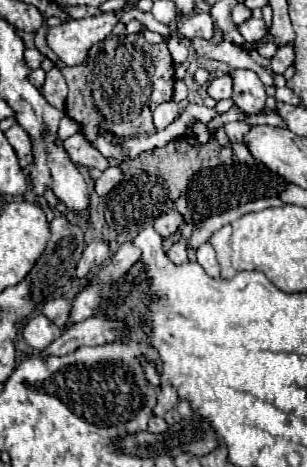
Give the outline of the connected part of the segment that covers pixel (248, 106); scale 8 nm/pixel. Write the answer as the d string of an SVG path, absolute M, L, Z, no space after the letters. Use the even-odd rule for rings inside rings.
M234 69L232 81L234 81L232 99L244 113L258 113L266 107L264 83L258 79L254 71Z

